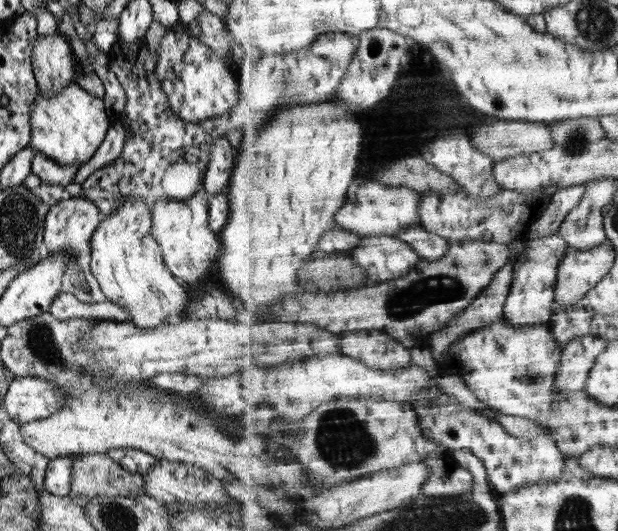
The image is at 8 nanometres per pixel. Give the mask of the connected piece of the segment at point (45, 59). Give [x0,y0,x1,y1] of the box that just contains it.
[31,30,78,95]

